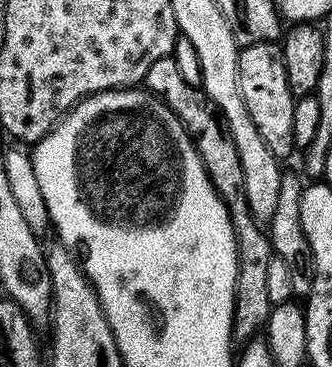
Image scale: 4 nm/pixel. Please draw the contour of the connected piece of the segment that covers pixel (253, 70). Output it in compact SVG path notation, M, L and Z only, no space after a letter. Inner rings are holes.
M276 41L240 47L239 92L243 96L243 104L247 104L247 112L251 112L251 120L255 120L255 128L259 128L259 136L263 136L263 144L267 144L267 148L271 148L279 160L285 160L289 153L294 153L295 135L291 133L291 115L295 113L295 95L287 84L283 52Z

